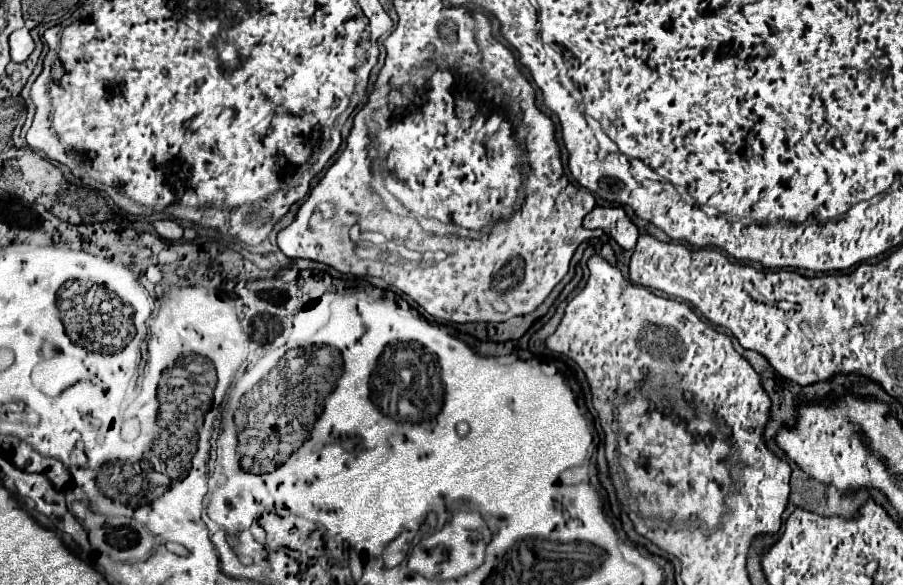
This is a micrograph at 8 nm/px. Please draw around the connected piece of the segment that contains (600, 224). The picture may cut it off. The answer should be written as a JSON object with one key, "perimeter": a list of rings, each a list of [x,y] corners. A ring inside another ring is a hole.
{"perimeter":[[[595,207],[585,215],[583,227],[587,229],[603,229],[611,235],[623,249],[633,249],[639,237],[635,223],[627,217],[623,207]]]}

